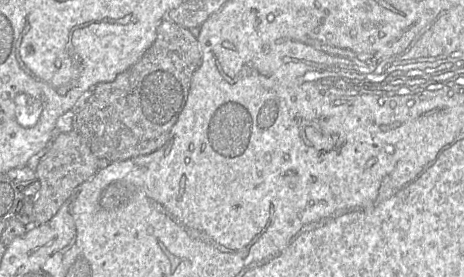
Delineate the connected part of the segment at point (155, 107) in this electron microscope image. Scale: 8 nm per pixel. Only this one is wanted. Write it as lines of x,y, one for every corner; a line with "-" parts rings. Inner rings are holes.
169,19
162,20
156,30
156,40
136,64
118,74
113,81
93,87
84,106
77,108
69,117
71,129
87,142
98,159
110,162
147,155
160,149
168,141
171,129
185,106
192,76
201,62
199,42
189,29

